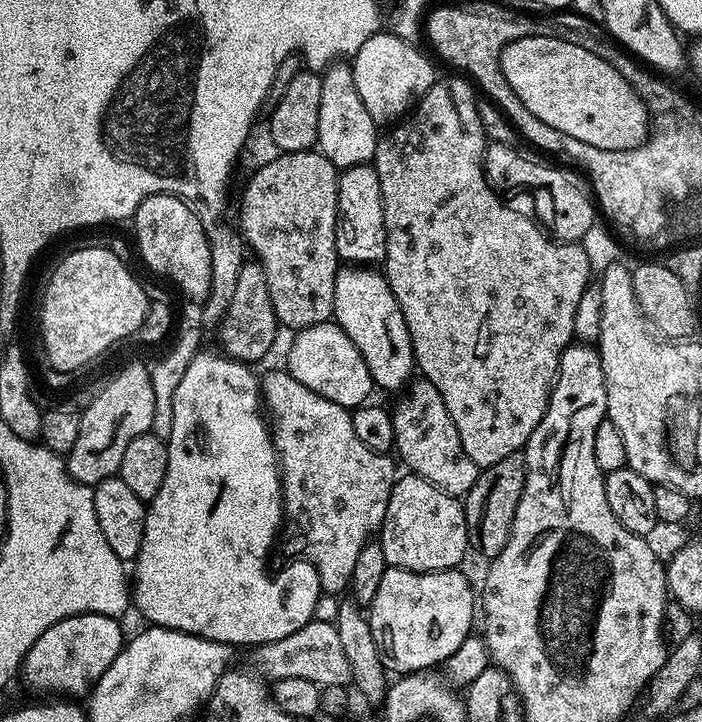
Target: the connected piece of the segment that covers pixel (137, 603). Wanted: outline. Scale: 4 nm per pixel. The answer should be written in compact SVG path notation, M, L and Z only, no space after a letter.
M200 350L195 358L186 367L186 372L182 376L182 380L178 382L176 388L171 389L170 396L172 396L172 425L168 428L168 436L166 435L166 443L168 445L168 461L166 462L166 472L162 478L162 484L158 486L158 492L154 494L152 500L147 501L146 511L144 514L144 533L140 538L140 546L136 549L136 558L134 561L134 567L136 567L136 573L131 573L130 576L130 600L142 615L148 619L149 625L158 628L172 628L178 632L188 632L191 636L201 636L204 640L213 640L214 642L220 642L222 644L230 644L233 646L239 646L239 644L252 644L251 646L259 646L262 644L269 644L274 642L278 638L286 638L286 634L294 634L294 630L302 630L302 626L306 626L317 615L316 603L319 602L320 596L322 597L322 589L320 586L320 575L317 574L316 568L312 564L309 564L307 560L303 558L296 558L293 564L288 564L276 577L268 576L268 572L264 569L264 559L268 556L268 551L272 548L272 535L277 535L278 525L282 520L282 489L280 487L280 478L278 473L278 457L276 455L276 445L272 443L272 433L269 425L264 424L259 420L256 415L262 412L262 388L258 383L258 376L252 373L253 369L247 364L241 364L239 360L232 360L228 356L221 354L219 351L206 352L206 350Z

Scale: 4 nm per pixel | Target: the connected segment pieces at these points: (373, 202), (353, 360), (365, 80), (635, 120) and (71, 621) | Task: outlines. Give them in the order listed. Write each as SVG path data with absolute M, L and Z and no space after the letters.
M359 164L339 173L336 181L336 210L337 257L352 266L372 266L375 265L375 260L376 263L383 261L386 250L384 199L375 167Z
M315 324L299 329L293 336L296 337L288 348L288 375L306 386L306 390L312 390L314 394L349 410L355 410L367 401L364 399L374 392L370 370L366 370L366 362L362 354L358 354L358 346L350 342L337 324Z
M377 32L352 57L350 67L355 88L367 112L377 124L399 121L438 79L433 64L414 47L395 33Z
M518 38L501 51L500 74L513 94L521 100L524 109L534 114L540 123L598 150L618 152L637 148L650 135L650 118L648 120L645 101L628 85L626 78L622 78L617 65L612 65L602 57L600 52L591 52L582 46L574 46L574 42L558 38Z
M82 614L54 622L54 626L43 632L34 646L30 646L18 668L19 678L24 679L26 687L36 692L53 692L56 698L63 697L60 696L63 692L69 692L72 698L83 697L124 649L126 636L120 633L120 623L115 616L99 614Z

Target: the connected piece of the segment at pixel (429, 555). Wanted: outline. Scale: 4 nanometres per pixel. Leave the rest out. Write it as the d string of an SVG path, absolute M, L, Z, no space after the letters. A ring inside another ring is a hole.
M404 474L392 486L392 493L385 508L384 523L380 526L378 543L389 568L405 568L407 572L442 572L452 570L470 548L468 523L464 517L463 503L440 488L435 488L429 480L415 474Z

